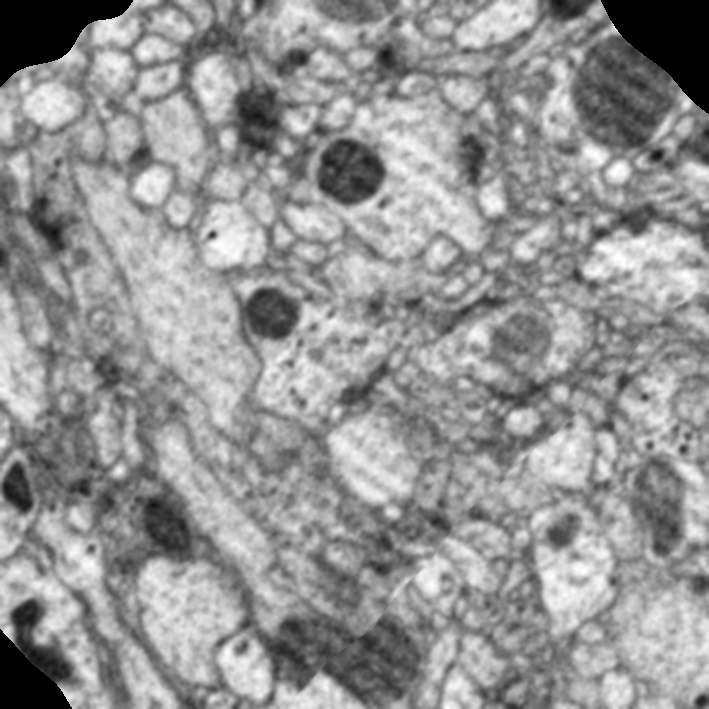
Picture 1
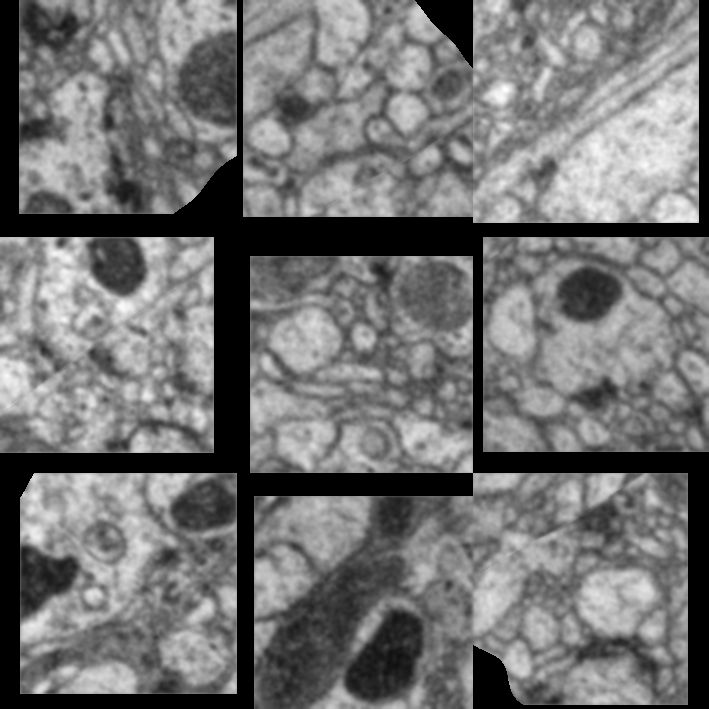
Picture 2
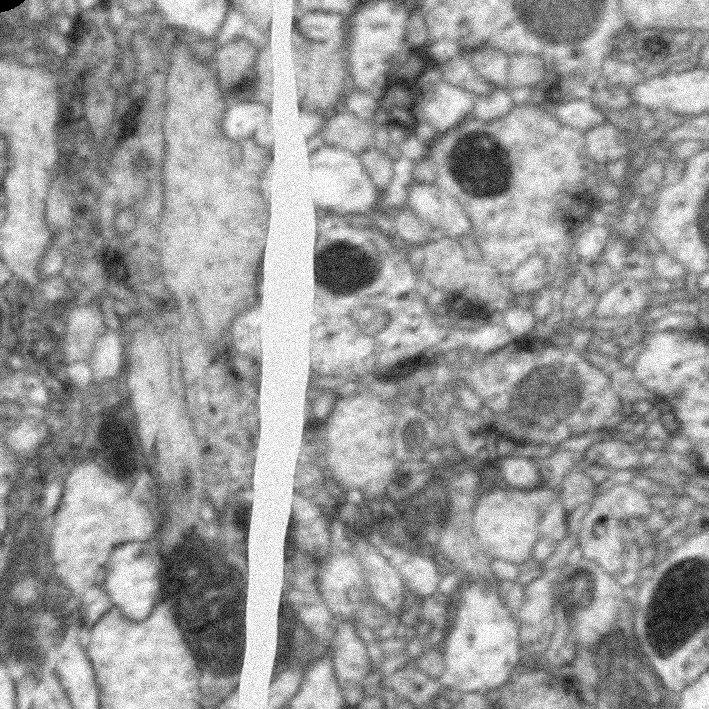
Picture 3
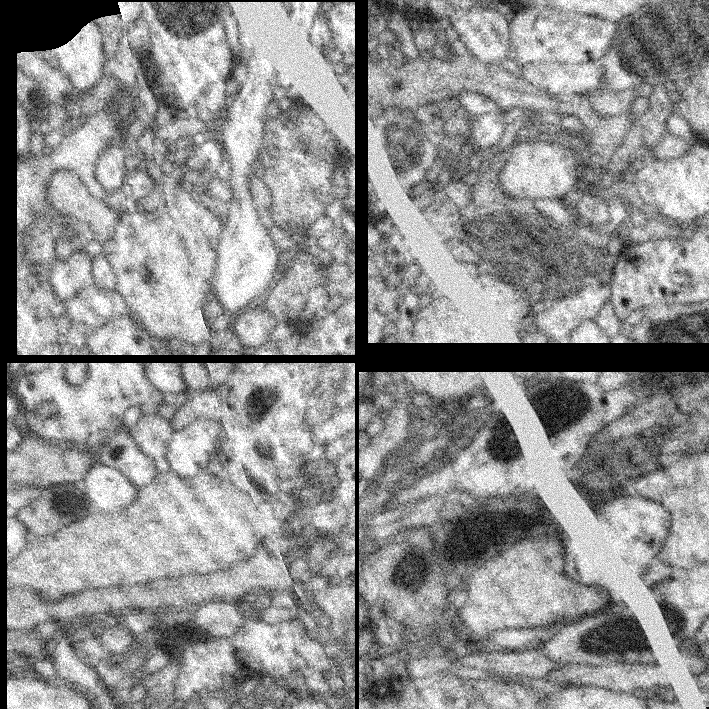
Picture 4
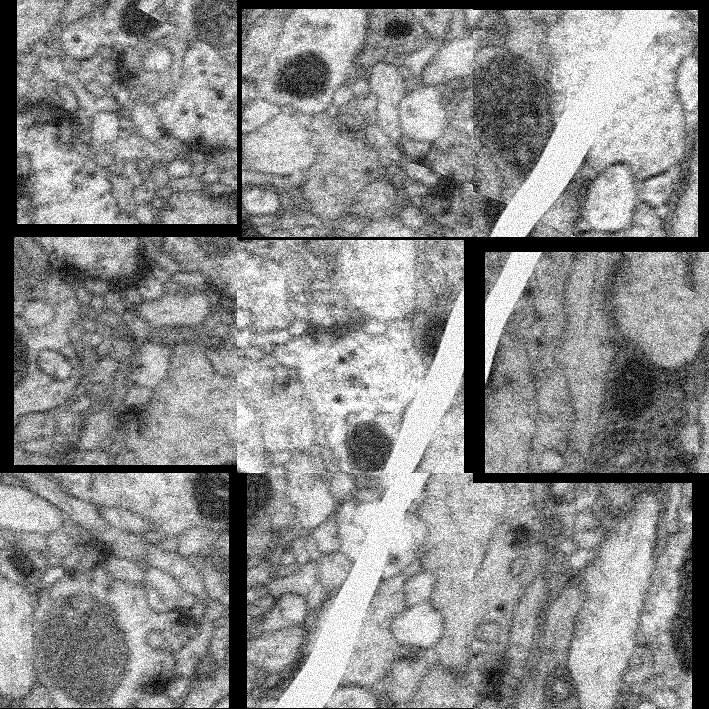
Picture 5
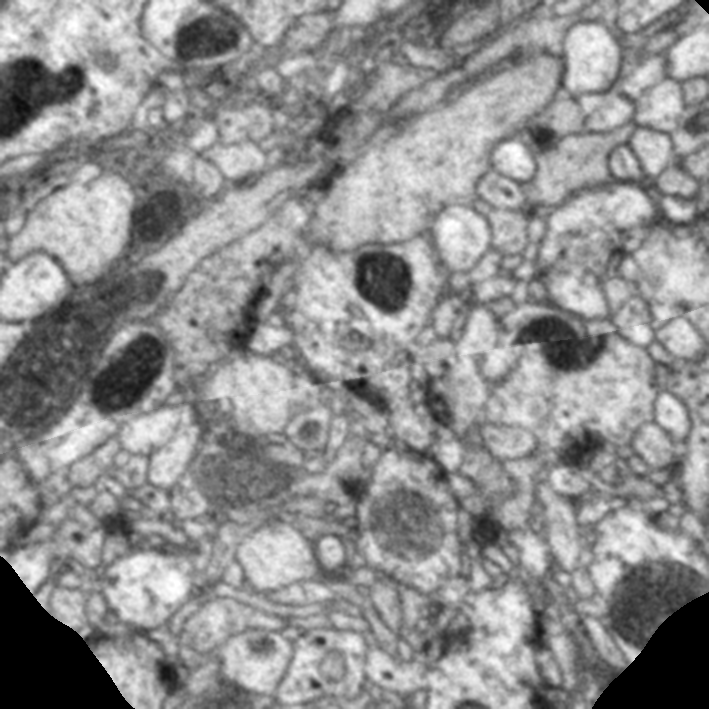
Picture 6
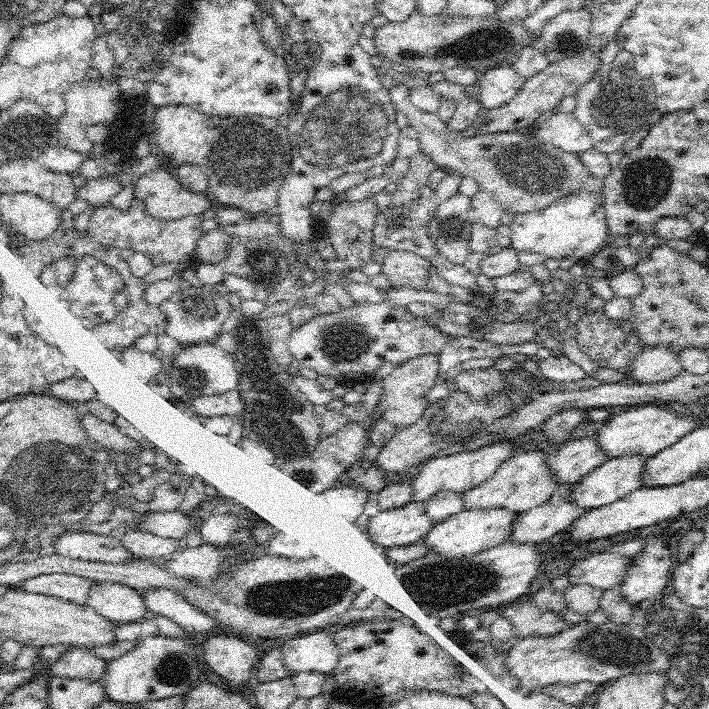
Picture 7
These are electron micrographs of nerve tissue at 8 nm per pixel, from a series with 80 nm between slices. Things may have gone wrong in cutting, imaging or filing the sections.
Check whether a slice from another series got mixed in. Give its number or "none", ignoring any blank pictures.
7

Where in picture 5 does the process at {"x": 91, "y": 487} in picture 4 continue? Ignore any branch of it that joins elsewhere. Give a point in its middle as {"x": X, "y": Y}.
{"x": 422, "y": 626}

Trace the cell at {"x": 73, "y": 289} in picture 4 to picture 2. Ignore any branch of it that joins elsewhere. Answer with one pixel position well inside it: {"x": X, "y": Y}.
{"x": 689, "y": 280}

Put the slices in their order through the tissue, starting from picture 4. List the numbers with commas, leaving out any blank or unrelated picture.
4, 2, 6, 3, 1, 5

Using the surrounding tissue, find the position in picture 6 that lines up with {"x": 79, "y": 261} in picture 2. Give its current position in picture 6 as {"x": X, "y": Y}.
{"x": 347, "y": 275}

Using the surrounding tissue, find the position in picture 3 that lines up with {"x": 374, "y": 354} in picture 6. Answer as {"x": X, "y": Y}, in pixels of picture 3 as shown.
{"x": 403, "y": 313}

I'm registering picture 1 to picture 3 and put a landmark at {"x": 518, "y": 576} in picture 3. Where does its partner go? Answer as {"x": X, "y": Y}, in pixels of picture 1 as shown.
{"x": 591, "y": 496}

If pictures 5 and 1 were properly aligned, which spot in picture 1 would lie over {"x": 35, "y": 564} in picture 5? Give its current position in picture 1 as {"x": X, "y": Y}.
{"x": 439, "y": 1}

